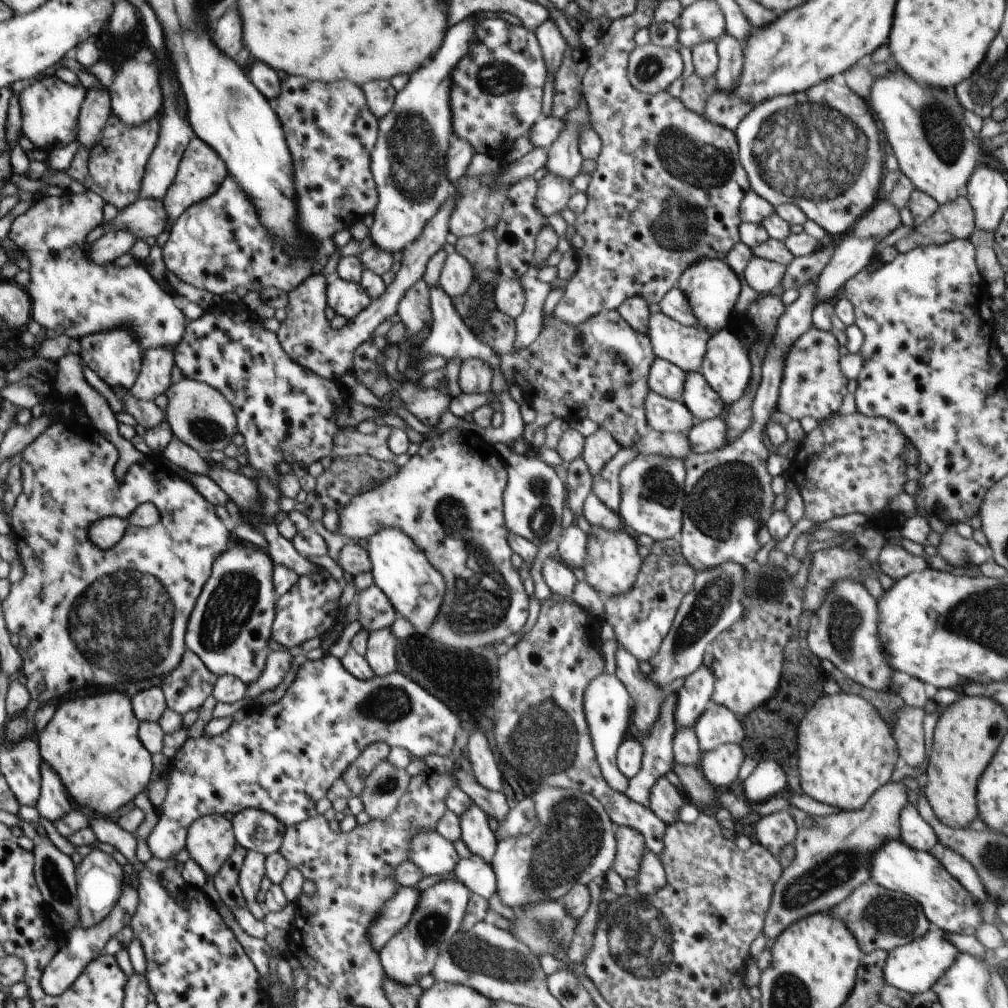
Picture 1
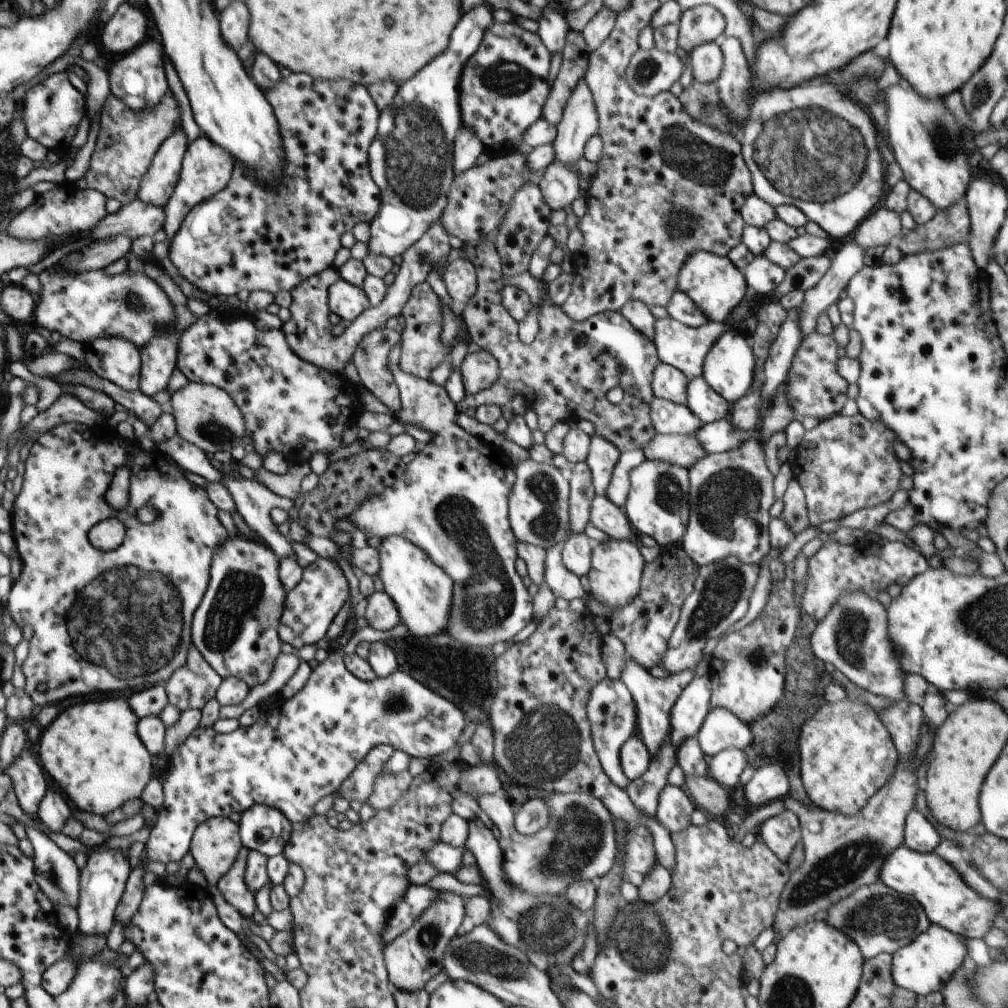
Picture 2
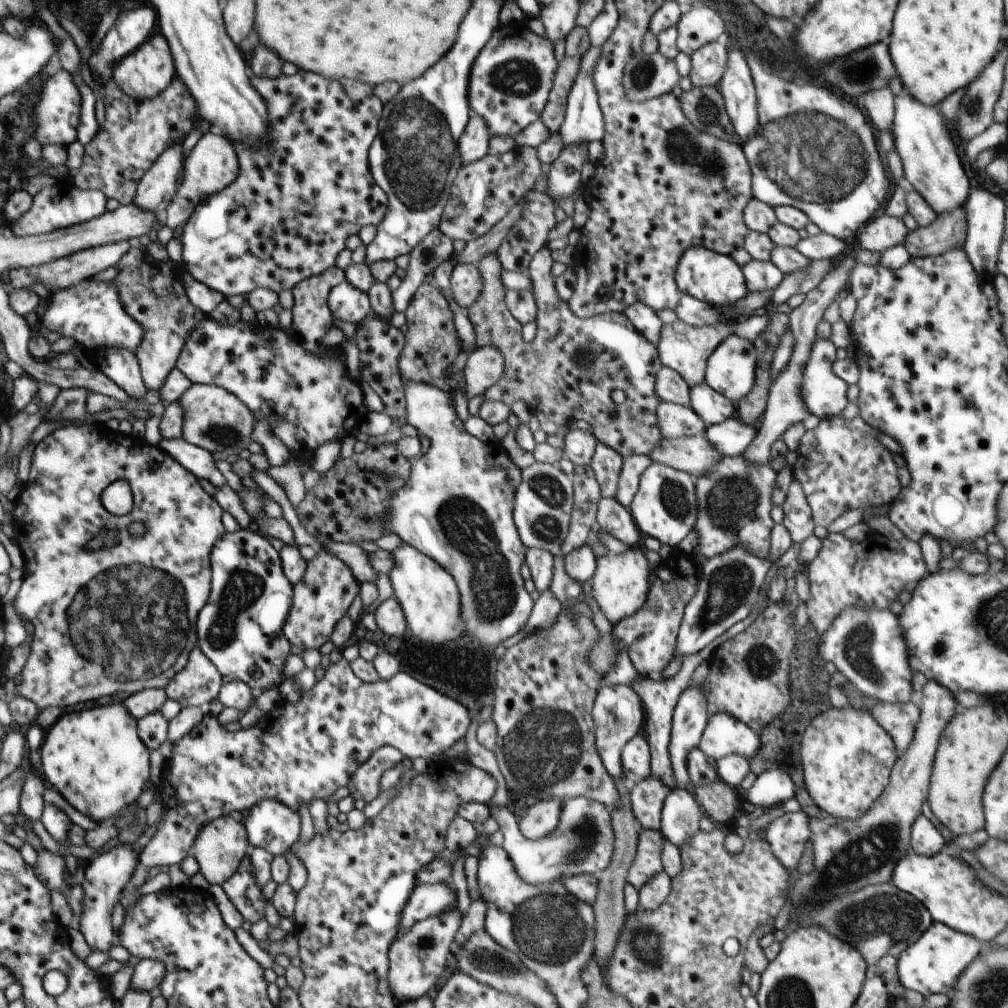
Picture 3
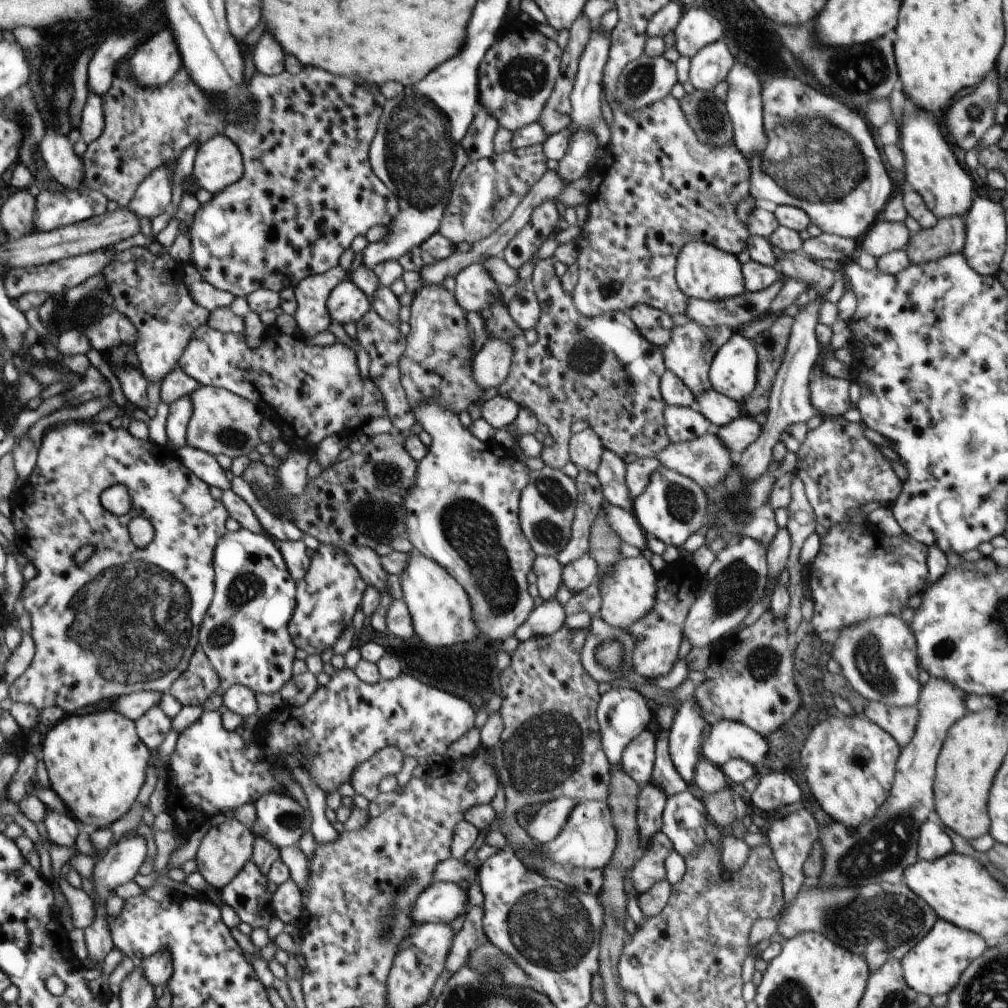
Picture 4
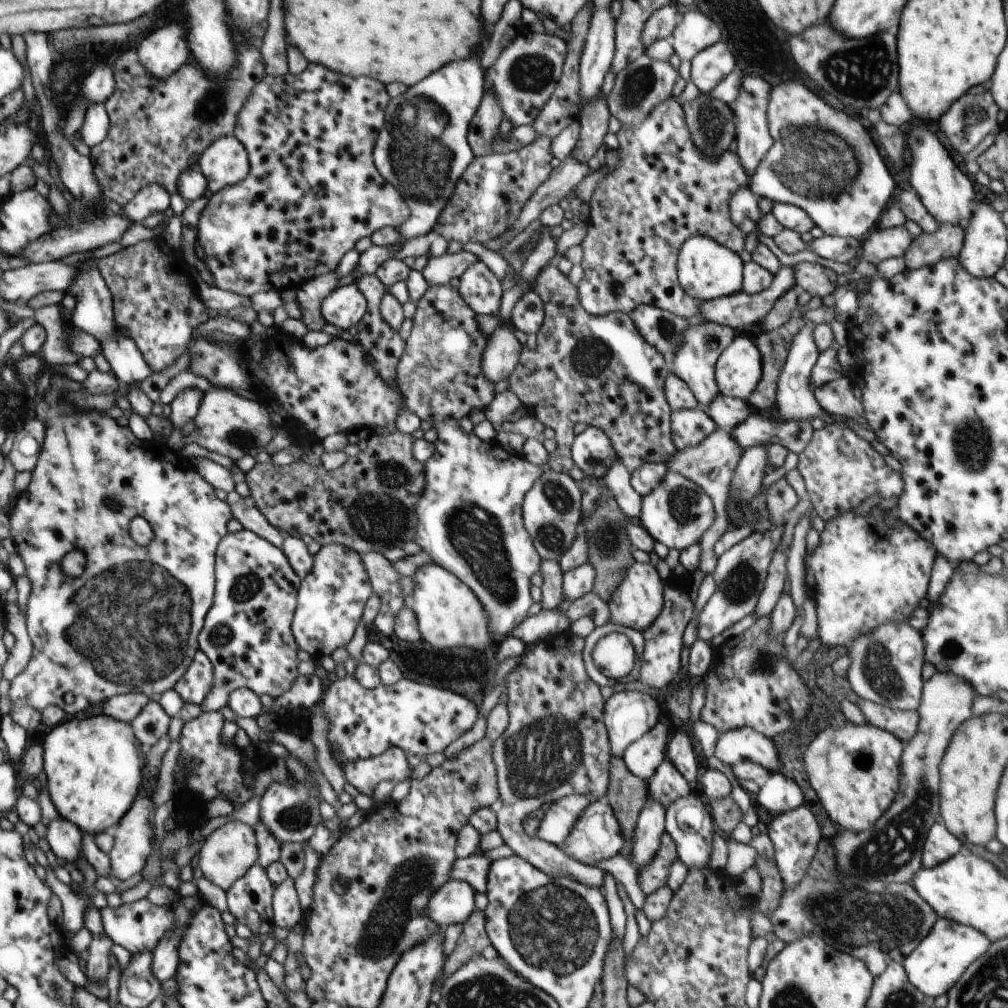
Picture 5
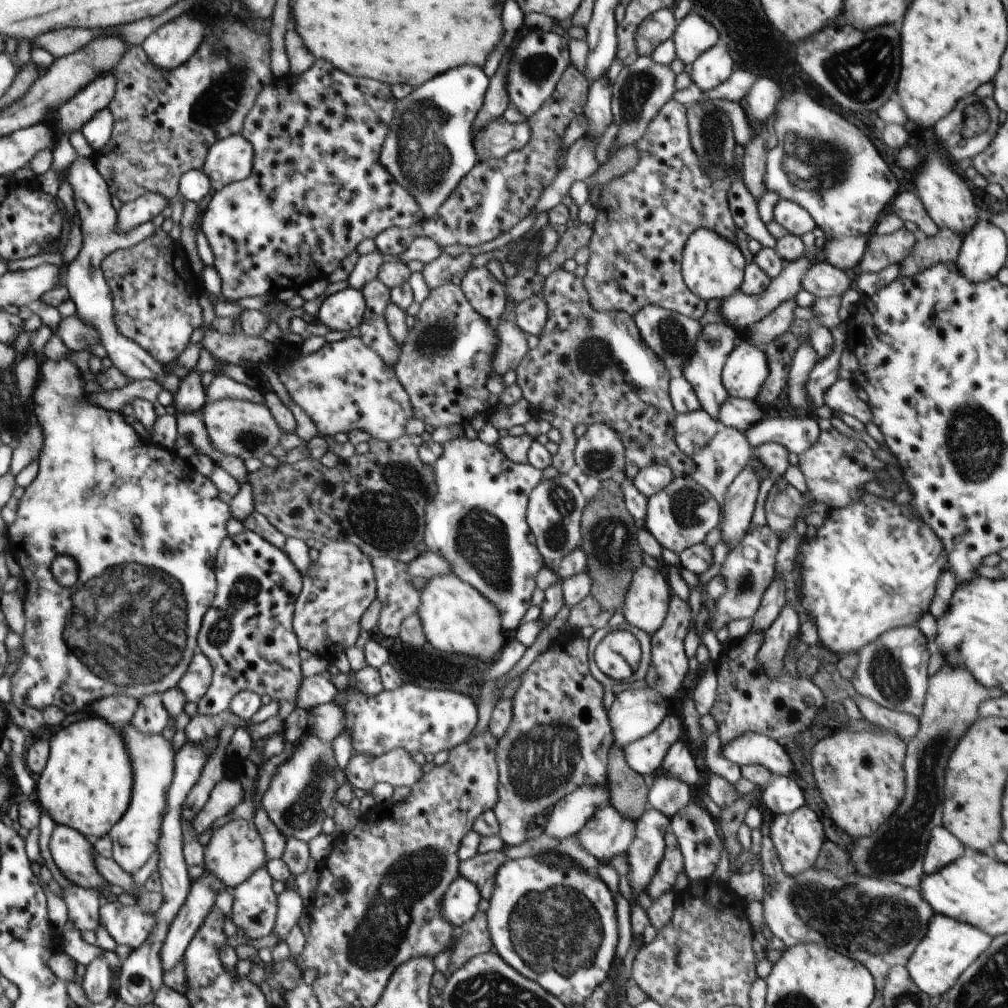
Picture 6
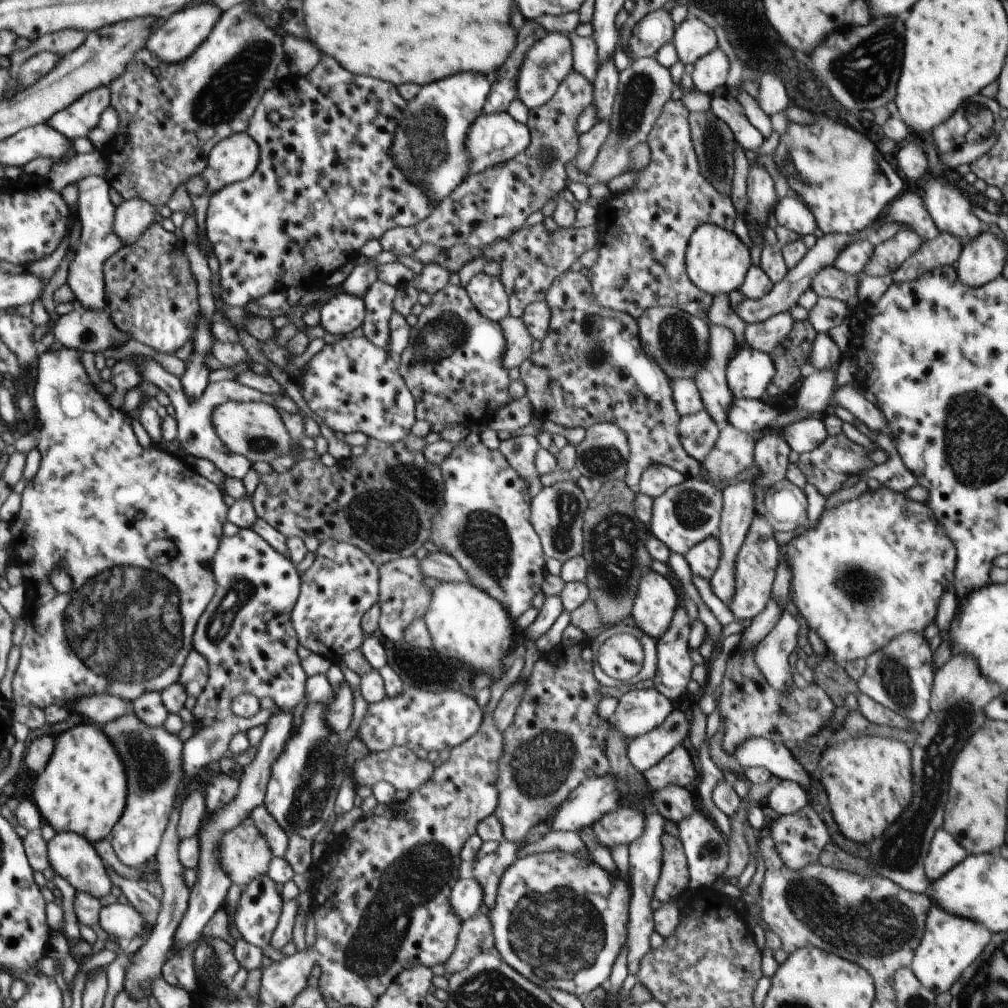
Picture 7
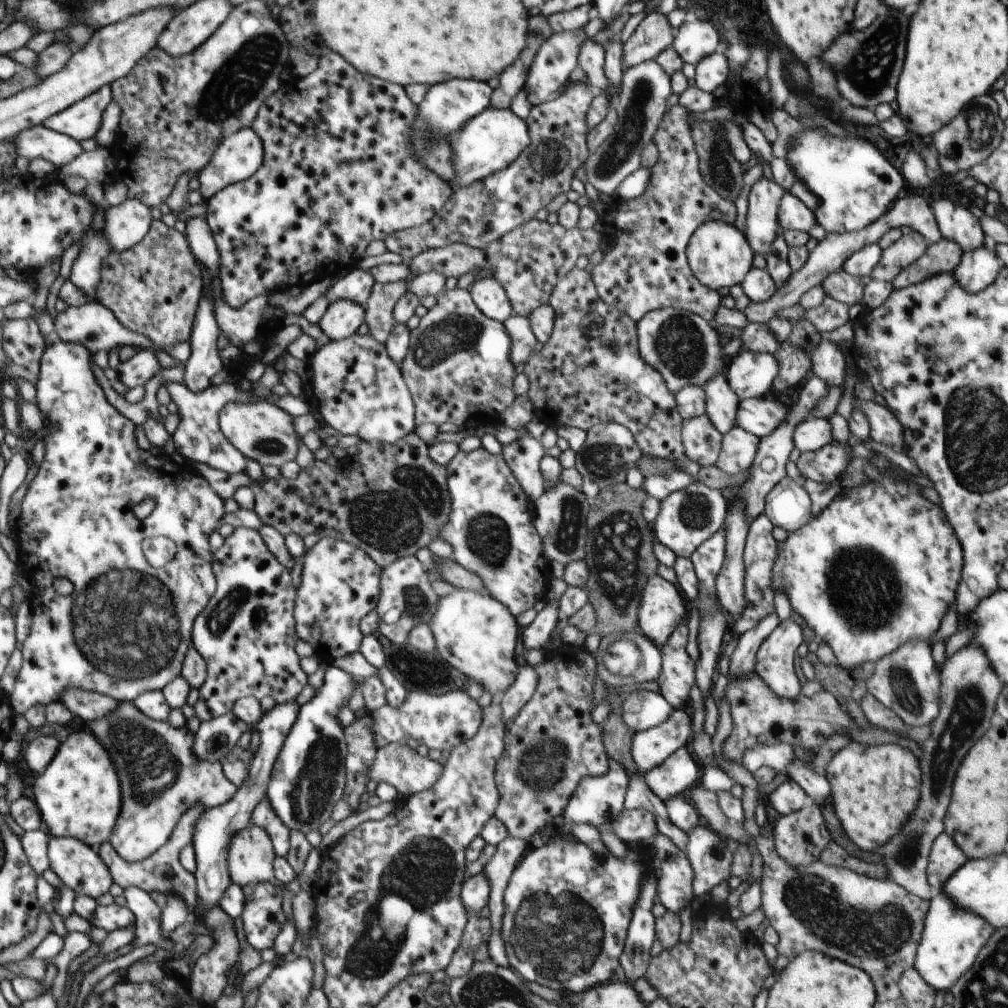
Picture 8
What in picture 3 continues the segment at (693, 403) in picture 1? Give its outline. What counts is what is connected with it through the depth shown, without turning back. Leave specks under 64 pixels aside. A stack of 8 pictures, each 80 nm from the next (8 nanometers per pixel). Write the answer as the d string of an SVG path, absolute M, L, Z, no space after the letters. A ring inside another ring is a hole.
M705 382L690 388L691 407L709 427L735 415L736 404Z

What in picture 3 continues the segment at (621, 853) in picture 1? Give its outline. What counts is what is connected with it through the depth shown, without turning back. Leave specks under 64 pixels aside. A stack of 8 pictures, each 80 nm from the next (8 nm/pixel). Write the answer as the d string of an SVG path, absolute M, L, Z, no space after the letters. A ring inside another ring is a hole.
M642 829L639 832L636 856L629 868L627 882L641 889L654 876L664 872L662 858L663 841L661 831Z

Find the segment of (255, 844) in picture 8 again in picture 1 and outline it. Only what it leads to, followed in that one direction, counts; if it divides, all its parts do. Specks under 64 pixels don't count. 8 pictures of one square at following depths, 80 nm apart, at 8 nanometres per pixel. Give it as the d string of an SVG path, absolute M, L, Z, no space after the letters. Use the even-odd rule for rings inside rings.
M213 814L204 815L195 820L188 829L185 848L189 856L205 872L212 877L206 881L202 891L213 904L221 903L213 878L229 859L236 848L237 840L233 831L230 816Z

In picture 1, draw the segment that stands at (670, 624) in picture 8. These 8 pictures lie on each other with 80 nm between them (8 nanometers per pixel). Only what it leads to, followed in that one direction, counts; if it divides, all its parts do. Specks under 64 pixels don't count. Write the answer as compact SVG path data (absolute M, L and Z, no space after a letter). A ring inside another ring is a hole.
M591 526L587 535L587 557L583 566L585 581L603 597L625 593L634 586L643 563L636 540L624 530L607 531Z

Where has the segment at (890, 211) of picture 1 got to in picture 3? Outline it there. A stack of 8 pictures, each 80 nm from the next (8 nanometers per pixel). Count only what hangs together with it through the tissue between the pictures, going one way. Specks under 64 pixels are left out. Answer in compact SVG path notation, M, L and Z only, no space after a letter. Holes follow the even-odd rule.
M886 216L872 219L856 236L853 246L857 249L866 249L870 252L888 250L894 245L904 244L909 230L906 229L902 219Z

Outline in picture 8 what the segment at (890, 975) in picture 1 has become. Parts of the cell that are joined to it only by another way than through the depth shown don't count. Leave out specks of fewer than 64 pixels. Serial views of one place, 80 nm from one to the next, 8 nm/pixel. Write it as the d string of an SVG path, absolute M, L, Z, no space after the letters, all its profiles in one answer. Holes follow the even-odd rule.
M940 889L939 894L929 900L930 908L925 916L925 923L921 934L917 953L915 956L914 968L920 973L920 976L932 988L948 991L954 986L954 983L976 962L976 957L982 947L988 943L990 935L995 928L987 923L978 913L970 909L959 907L944 891Z

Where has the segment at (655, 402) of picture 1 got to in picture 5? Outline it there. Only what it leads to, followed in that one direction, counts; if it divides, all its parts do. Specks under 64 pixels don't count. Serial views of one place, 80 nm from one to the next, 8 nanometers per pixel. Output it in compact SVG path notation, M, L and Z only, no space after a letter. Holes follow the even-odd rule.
M701 408L671 410L670 426L677 450L696 446L717 430L716 424Z

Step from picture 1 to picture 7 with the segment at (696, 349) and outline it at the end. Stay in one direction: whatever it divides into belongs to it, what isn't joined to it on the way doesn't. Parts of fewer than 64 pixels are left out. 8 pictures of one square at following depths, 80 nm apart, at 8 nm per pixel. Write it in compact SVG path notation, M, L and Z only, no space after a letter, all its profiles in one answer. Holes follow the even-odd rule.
M712 324L707 360L694 380L700 391L705 411L720 427L728 424L728 411L735 399L727 385L725 370L728 361L738 347L731 329L725 325L714 326Z

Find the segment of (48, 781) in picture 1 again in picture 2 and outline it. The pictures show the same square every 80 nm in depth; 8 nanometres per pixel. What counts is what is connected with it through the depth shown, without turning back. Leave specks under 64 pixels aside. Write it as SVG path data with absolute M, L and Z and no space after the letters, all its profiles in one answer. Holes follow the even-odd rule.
M49 781L50 786L39 804L37 817L54 832L61 832L66 821L72 816L72 804L56 785Z

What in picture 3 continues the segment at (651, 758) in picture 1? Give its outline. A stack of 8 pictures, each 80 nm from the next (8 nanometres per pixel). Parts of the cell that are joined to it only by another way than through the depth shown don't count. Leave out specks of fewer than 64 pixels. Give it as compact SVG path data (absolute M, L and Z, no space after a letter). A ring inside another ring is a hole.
M652 776L630 788L634 816L642 829L660 831L661 812L666 796L671 791L661 779Z

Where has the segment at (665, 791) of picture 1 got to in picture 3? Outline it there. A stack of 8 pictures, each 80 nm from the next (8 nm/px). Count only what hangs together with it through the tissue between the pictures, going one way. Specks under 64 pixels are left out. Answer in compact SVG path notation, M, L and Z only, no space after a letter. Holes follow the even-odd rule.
M690 788L672 789L666 796L661 812L661 833L680 848L701 830L700 819L706 813Z

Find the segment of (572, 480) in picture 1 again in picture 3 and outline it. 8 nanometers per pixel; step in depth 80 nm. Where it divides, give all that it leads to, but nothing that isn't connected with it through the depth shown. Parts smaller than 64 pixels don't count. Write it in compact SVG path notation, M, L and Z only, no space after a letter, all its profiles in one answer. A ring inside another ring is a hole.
M590 465L575 466L573 474L574 506L569 522L569 533L561 546L562 558L586 545L590 530L595 530L597 504L603 496Z

